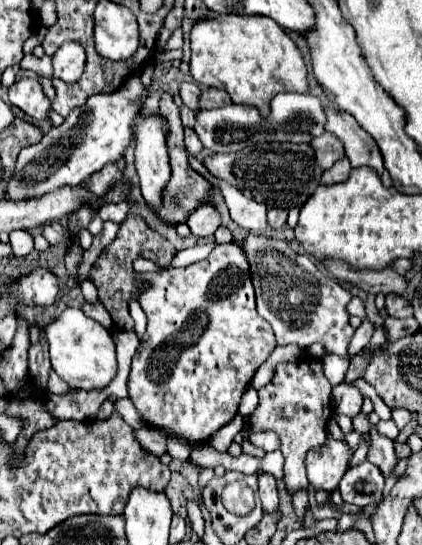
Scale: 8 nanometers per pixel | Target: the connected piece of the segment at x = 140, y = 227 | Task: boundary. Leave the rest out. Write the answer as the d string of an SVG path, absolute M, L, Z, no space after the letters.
M129 216L121 228L117 238L101 252L101 256L97 258L97 262L93 264L93 270L89 272L89 280L97 286L99 292L99 300L105 304L105 308L109 310L113 324L117 330L133 330L133 320L129 316L129 300L137 298L139 292L139 284L135 282L135 270L133 270L133 260L135 258L147 258L151 262L155 262L157 266L169 266L173 256L175 256L175 248L171 242L167 242L163 236L159 236L157 232L149 230L149 226L145 224L143 218L139 216Z

